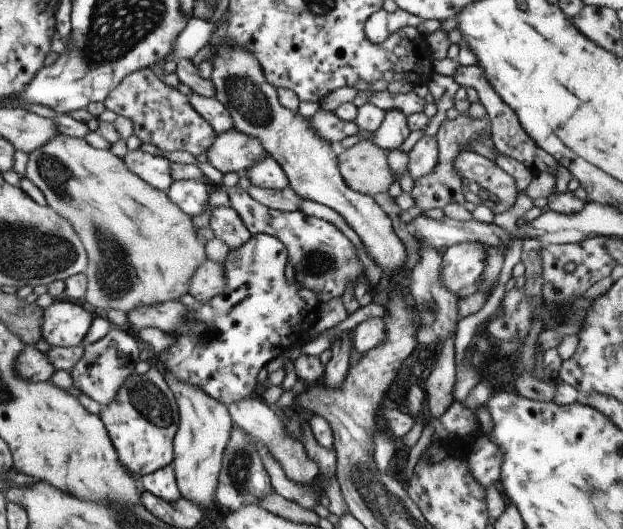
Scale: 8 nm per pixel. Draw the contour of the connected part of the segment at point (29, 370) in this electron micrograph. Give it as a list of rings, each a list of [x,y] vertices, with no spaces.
[[[25,346],[22,353],[18,355],[16,371],[22,379],[28,379],[32,383],[48,381],[57,372],[54,365],[50,363],[49,357],[32,346]]]

